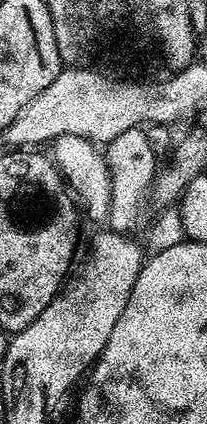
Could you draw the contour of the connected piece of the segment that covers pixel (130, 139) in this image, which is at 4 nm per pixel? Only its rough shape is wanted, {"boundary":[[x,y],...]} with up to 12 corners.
{"boundary":[[140,126],[107,144],[107,226],[132,235],[159,161]]}

